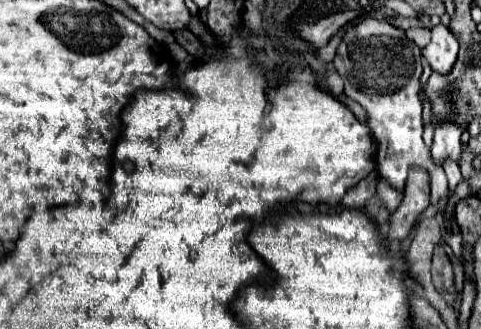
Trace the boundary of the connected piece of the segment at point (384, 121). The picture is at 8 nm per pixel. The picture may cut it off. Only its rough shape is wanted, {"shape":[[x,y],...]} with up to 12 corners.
{"shape":[[388,21],[346,29],[334,67],[368,111],[378,173],[448,181],[422,141],[420,49]]}

